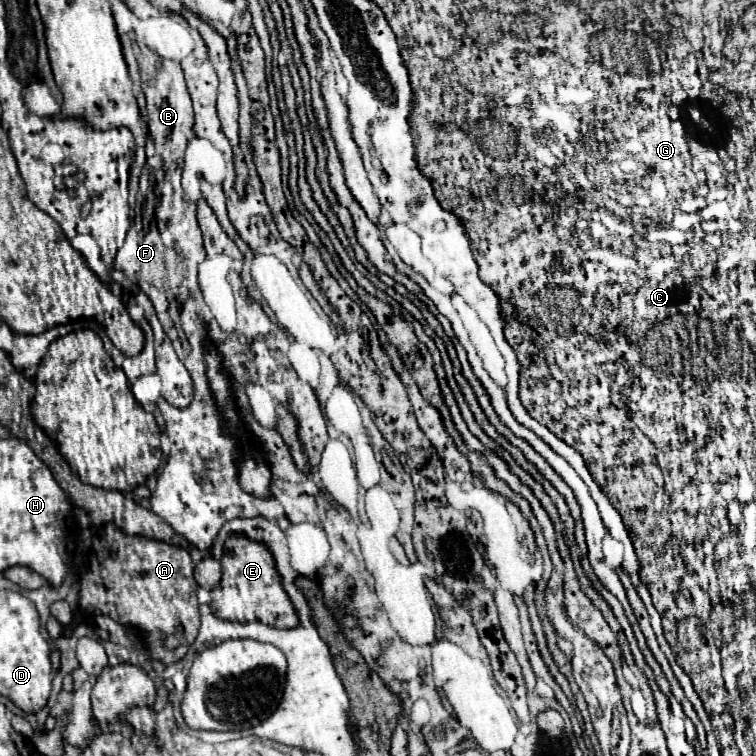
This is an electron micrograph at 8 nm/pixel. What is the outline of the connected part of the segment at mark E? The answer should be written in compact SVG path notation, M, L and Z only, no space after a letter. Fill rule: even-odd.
M230 536L224 546L222 556L222 580L220 588L210 592L212 610L222 620L232 622L252 622L260 620L274 628L294 628L298 626L298 614L282 588L280 576L274 568L274 558L264 544L252 542L244 536Z

